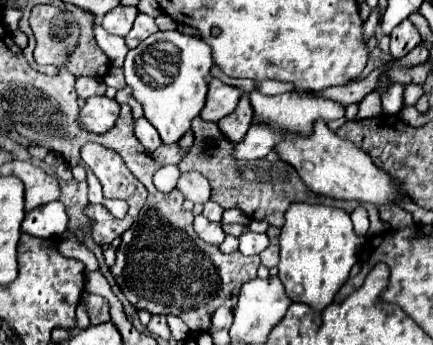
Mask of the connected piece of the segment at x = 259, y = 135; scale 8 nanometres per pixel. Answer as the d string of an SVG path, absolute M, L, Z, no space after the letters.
M256 90L248 92L248 100L254 108L254 114L258 116L260 122L254 122L248 130L248 134L244 136L244 140L240 144L234 146L232 156L236 160L256 160L256 158L264 158L268 152L272 152L276 140L280 140L280 136L286 134L302 134L308 136L312 130L312 122L322 118L322 120L336 120L344 116L344 108L332 100L324 100L324 98L316 98L312 94L296 94L296 92L286 92L280 96L264 96Z

